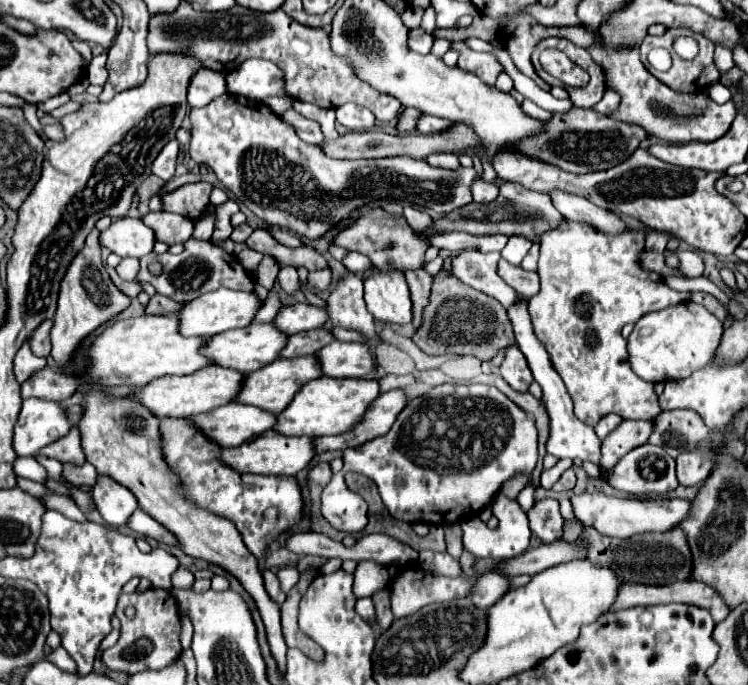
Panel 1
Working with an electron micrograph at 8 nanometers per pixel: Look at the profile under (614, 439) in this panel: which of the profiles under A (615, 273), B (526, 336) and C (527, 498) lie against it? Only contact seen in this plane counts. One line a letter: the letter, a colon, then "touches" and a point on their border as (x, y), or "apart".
A: touches (638, 419)
B: touches (599, 452)
C: apart

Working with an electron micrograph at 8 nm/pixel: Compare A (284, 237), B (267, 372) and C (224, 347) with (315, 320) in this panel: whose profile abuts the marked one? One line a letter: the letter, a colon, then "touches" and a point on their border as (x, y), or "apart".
A: apart
B: apart
C: touches (280, 329)

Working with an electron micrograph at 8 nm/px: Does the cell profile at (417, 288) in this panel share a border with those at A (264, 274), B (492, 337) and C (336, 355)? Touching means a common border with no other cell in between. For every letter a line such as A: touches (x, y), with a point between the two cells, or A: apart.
A: apart
B: touches (425, 305)
C: apart

